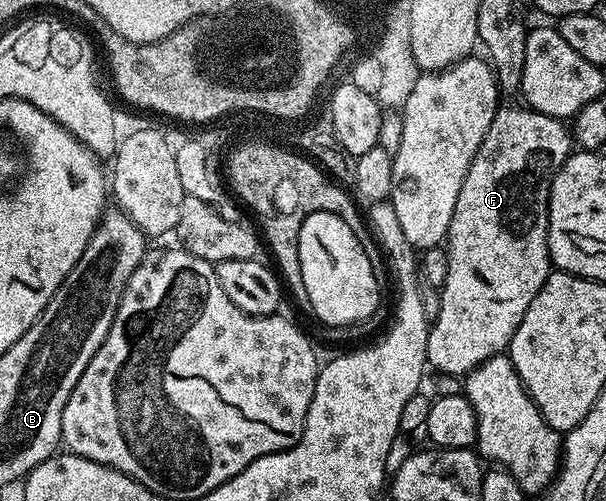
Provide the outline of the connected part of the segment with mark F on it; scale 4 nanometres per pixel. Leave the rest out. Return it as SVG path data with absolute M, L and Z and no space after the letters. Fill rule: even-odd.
M529 106L522 108L499 107L494 115L492 126L488 126L488 134L484 134L484 142L480 142L480 150L476 150L476 158L472 158L472 166L468 166L468 174L464 178L464 186L460 186L460 198L456 198L456 210L452 214L452 222L448 239L445 241L446 257L448 258L448 278L446 285L441 288L440 314L430 325L428 342L426 343L426 362L431 369L443 372L446 376L465 377L473 368L480 366L488 358L505 353L510 347L510 339L516 334L516 326L524 318L528 306L532 306L532 298L544 286L550 277L552 261L548 246L548 214L550 213L550 184L558 173L558 168L572 155L572 132L563 121L552 118L548 114L535 112Z

